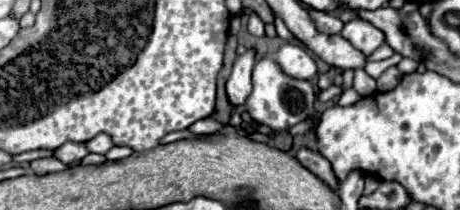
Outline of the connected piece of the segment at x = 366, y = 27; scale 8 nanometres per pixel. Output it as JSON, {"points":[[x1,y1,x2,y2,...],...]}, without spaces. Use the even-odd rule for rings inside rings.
{"points":[[353,18,349,20,343,30,341,36,347,38,357,50,361,50,365,56,369,56,375,48,379,48,383,44,383,32,377,30,375,26,371,26,371,22,365,22,361,18]]}

